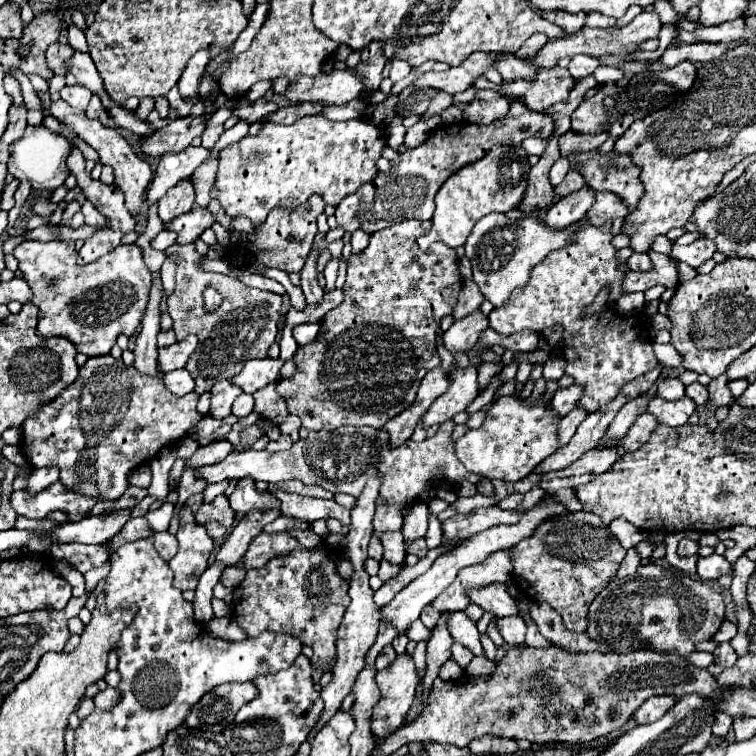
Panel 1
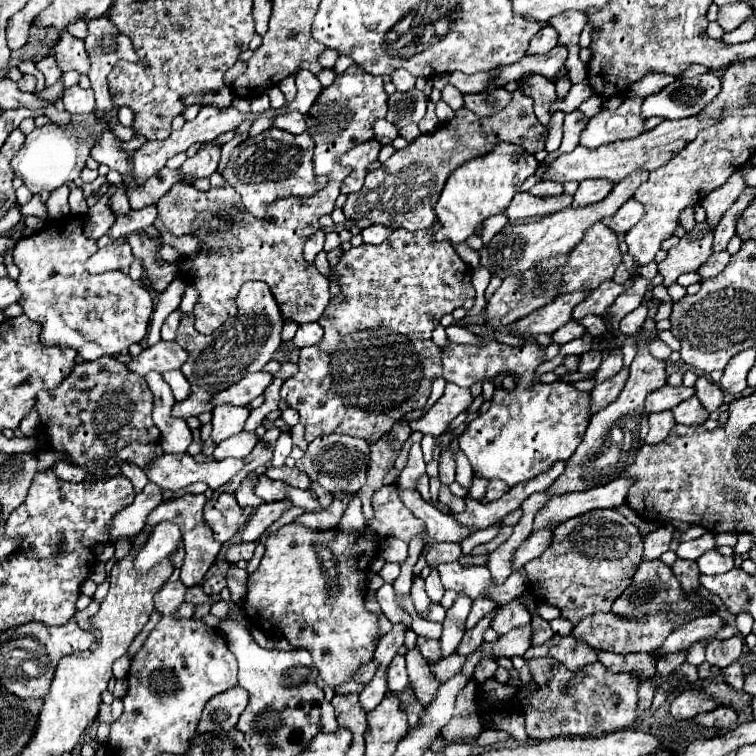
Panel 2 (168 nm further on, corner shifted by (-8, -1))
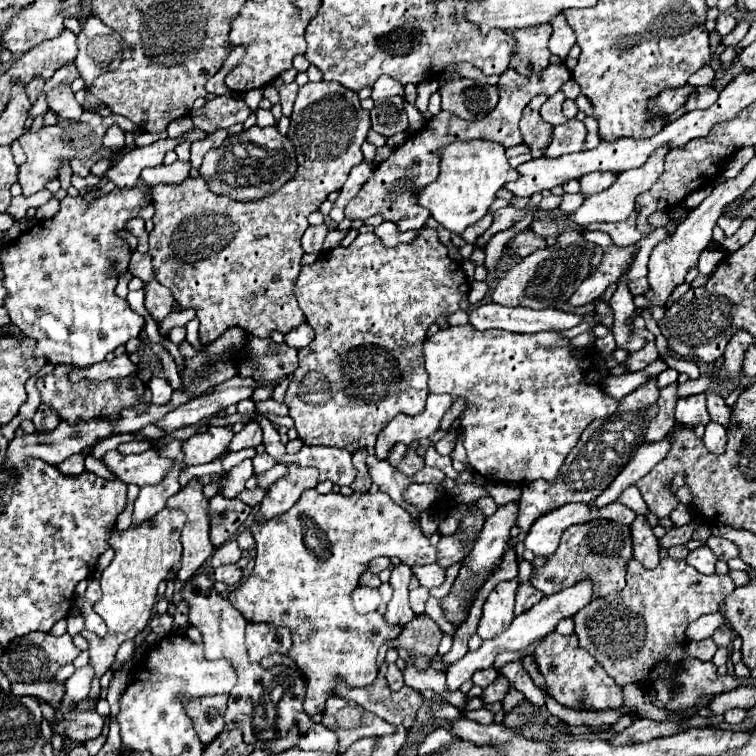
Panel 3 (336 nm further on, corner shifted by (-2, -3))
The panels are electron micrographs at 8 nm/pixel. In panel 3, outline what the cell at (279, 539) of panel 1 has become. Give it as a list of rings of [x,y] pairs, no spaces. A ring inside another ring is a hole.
[[[227,540],[211,556],[211,566],[217,568],[217,566],[223,566],[223,564],[235,564],[239,558],[241,558],[241,550],[239,550],[237,542],[235,540]]]

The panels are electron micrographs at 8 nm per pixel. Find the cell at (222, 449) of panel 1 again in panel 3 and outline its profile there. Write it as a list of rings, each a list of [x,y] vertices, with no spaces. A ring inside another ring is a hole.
[[[247,422],[245,428],[241,432],[237,432],[231,440],[231,450],[245,450],[245,448],[253,448],[261,444],[261,426],[257,422]]]

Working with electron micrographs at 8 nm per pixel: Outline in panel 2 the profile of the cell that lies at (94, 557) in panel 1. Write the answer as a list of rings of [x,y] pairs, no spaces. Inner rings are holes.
[[[183,494],[177,500],[169,500],[159,504],[151,514],[149,514],[146,524],[137,538],[132,540],[134,546],[142,546],[146,541],[148,533],[152,526],[158,524],[161,520],[169,520],[169,522],[177,522],[181,526],[183,532],[183,542],[185,542],[185,560],[181,566],[181,582],[185,586],[195,586],[203,582],[203,576],[207,574],[207,570],[211,568],[213,560],[217,558],[219,550],[221,550],[221,542],[215,542],[211,528],[205,524],[203,520],[203,506],[205,506],[207,498],[203,494]]]

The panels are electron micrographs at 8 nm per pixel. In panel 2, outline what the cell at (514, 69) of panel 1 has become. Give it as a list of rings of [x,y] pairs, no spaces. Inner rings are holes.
[[[527,76],[519,82],[519,90],[525,90],[525,94],[529,94],[529,98],[533,98],[535,116],[541,120],[543,126],[547,126],[549,118],[551,118],[551,112],[549,112],[551,102],[557,98],[553,82],[547,78],[541,78],[541,76]]]

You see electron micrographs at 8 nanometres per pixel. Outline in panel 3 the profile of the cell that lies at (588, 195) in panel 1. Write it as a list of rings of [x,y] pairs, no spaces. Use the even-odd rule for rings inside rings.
[[[593,172],[593,174],[583,176],[579,182],[583,188],[583,196],[591,196],[591,194],[607,190],[615,180],[617,176],[613,172]]]

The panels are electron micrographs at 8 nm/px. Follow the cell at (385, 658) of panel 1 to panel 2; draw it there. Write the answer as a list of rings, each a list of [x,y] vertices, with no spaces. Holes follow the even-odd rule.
[[[397,654],[387,670],[387,684],[389,684],[389,690],[393,692],[399,692],[403,688],[409,686],[409,678],[407,678],[407,670],[405,670],[405,658],[401,654]]]

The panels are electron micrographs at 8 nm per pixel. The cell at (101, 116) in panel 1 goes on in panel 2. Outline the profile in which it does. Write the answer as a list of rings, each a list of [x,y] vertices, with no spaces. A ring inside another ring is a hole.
[[[107,16],[89,20],[87,24],[89,24],[89,34],[85,38],[85,48],[91,60],[91,72],[87,76],[91,80],[91,88],[95,90],[97,114],[101,114],[113,110],[107,86],[107,74],[111,72],[117,60],[129,58],[131,62],[135,62],[137,54],[131,46],[131,40],[119,34]]]

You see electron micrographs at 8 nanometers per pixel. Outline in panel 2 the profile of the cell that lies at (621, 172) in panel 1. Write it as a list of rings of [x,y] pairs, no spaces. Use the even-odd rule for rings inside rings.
[[[685,118],[685,120],[663,120],[659,126],[655,126],[653,130],[633,138],[633,140],[621,140],[621,142],[613,142],[613,144],[605,144],[597,150],[589,150],[583,146],[577,146],[573,152],[569,154],[561,154],[545,172],[545,180],[555,180],[555,182],[567,182],[567,180],[575,180],[575,182],[583,182],[587,178],[605,178],[609,182],[621,182],[627,174],[633,174],[635,170],[655,170],[657,166],[663,166],[673,150],[681,150],[681,146],[685,146],[685,142],[691,142],[699,130],[711,126],[713,120],[697,120],[697,118]]]

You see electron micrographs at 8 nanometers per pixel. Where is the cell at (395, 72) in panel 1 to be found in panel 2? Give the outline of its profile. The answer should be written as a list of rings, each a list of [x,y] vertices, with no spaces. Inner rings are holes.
[[[395,70],[391,74],[391,80],[393,80],[397,92],[407,92],[407,90],[415,88],[415,78],[407,70]]]

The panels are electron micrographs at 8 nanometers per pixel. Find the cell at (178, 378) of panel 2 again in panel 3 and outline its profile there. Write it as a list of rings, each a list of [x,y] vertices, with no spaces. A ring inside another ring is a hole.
[[[151,378],[149,390],[153,392],[151,404],[167,404],[171,400],[171,394],[173,394],[173,388],[169,386],[169,382],[165,378]]]

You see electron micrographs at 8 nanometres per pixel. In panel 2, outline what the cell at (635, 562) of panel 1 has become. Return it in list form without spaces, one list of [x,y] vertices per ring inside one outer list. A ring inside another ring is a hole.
[[[673,526],[667,528],[657,528],[655,532],[651,532],[645,542],[643,542],[643,560],[655,560],[659,558],[663,552],[669,550],[671,544],[671,534],[673,534]]]

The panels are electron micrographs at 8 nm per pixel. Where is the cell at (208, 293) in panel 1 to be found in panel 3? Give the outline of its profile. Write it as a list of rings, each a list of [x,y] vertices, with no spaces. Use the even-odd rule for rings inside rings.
[[[309,82],[305,84],[303,88],[299,88],[297,92],[297,100],[295,100],[295,106],[293,106],[293,114],[291,114],[291,126],[289,126],[289,140],[293,142],[295,146],[295,154],[297,154],[297,172],[295,176],[275,194],[267,194],[263,200],[259,202],[237,202],[237,200],[231,200],[227,196],[219,196],[219,194],[213,194],[209,188],[207,188],[207,182],[197,176],[197,178],[187,178],[183,180],[181,184],[157,184],[153,188],[153,206],[155,206],[155,216],[153,216],[153,232],[149,234],[149,254],[153,258],[153,268],[155,268],[155,280],[159,280],[159,284],[163,284],[165,288],[171,290],[173,298],[179,302],[181,308],[195,308],[197,310],[197,318],[201,322],[199,326],[199,338],[203,344],[209,344],[209,342],[215,342],[227,328],[233,328],[233,326],[239,326],[243,330],[247,330],[251,336],[259,336],[259,338],[269,338],[273,330],[279,330],[283,334],[287,334],[289,330],[297,328],[299,324],[305,322],[305,314],[301,312],[295,296],[293,296],[293,288],[295,288],[295,280],[299,276],[299,270],[301,270],[301,256],[305,254],[303,248],[301,248],[301,236],[303,232],[307,230],[307,216],[315,210],[319,210],[321,202],[327,200],[327,196],[333,192],[333,190],[341,190],[351,168],[357,166],[359,162],[363,162],[363,154],[361,154],[361,144],[365,142],[367,138],[367,132],[371,128],[371,120],[369,120],[369,112],[365,112],[361,106],[359,106],[359,98],[355,92],[343,88],[341,84],[335,84],[335,82]]]

